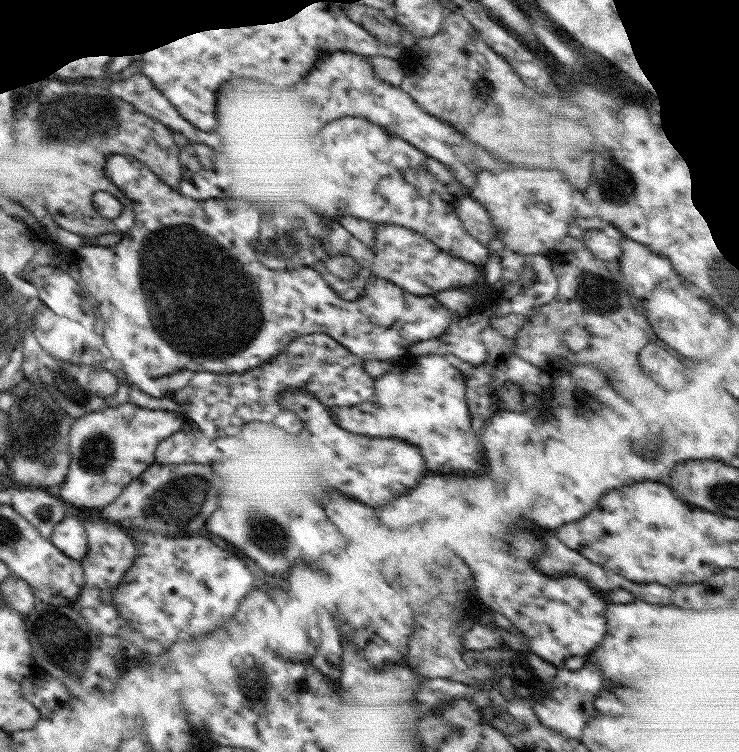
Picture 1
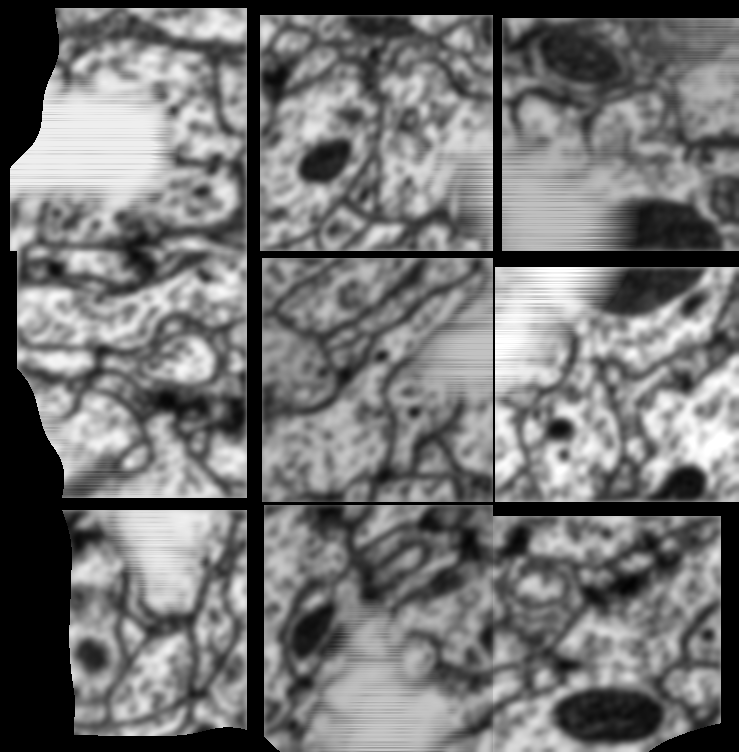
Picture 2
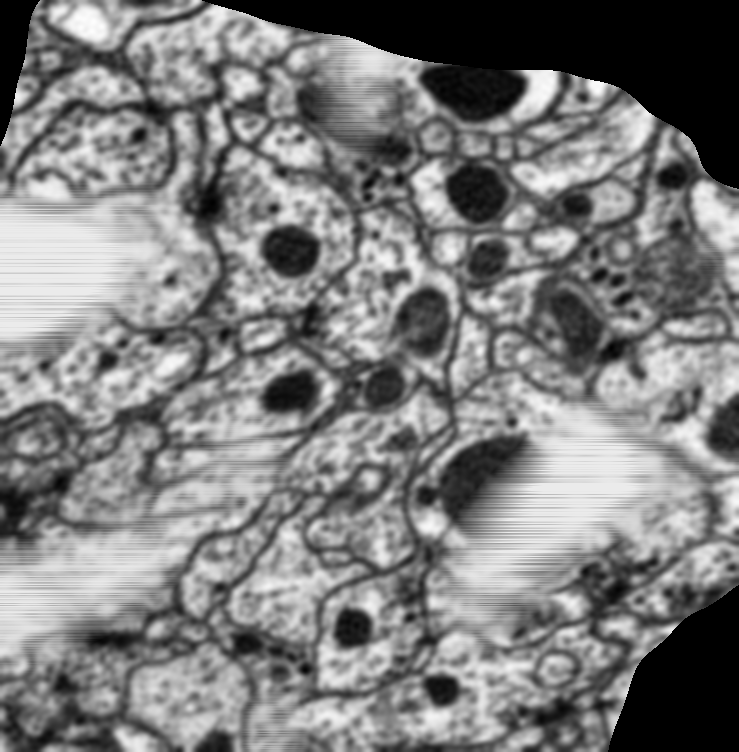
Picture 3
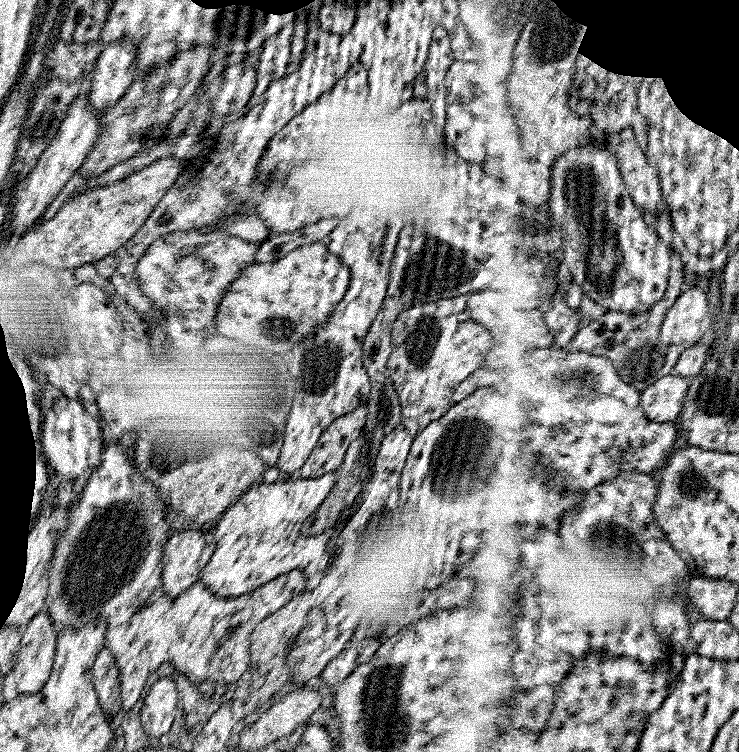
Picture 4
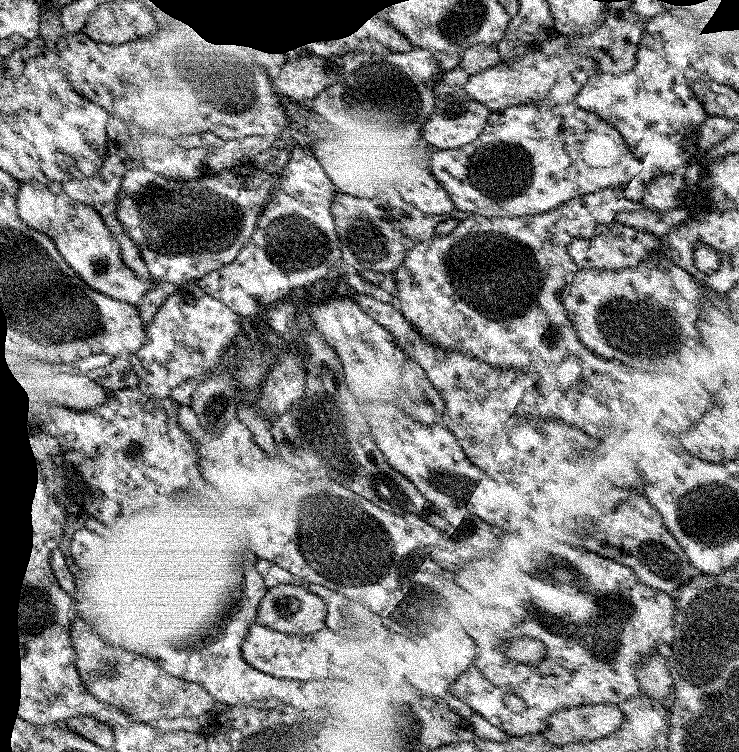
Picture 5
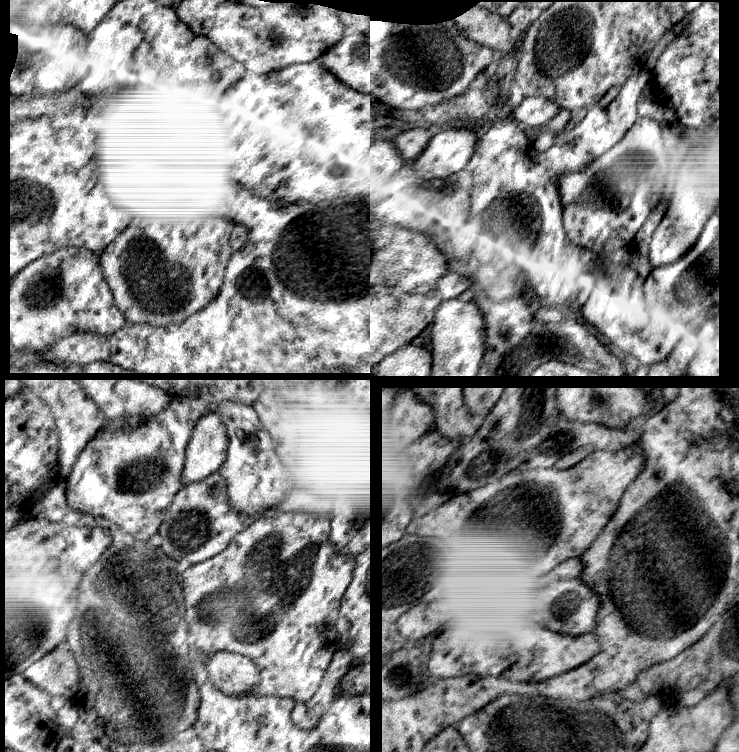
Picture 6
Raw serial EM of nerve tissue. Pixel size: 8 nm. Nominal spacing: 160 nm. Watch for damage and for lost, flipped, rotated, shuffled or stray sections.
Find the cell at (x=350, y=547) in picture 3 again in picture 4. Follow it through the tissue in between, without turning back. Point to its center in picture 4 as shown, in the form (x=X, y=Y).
(x=436, y=342)

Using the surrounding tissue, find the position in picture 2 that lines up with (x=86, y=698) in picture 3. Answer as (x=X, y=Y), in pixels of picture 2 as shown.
(x=343, y=611)

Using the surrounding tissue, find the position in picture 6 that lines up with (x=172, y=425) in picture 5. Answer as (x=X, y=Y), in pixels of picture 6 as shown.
(x=704, y=401)

